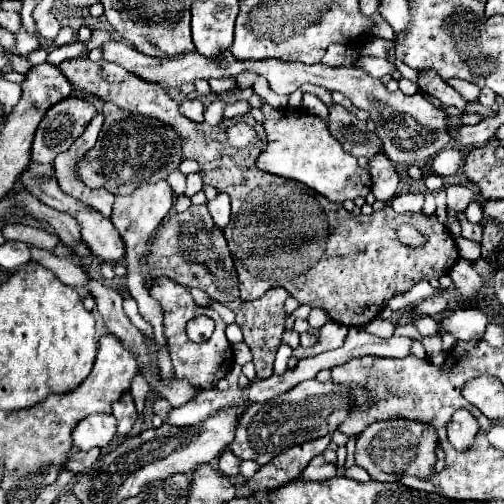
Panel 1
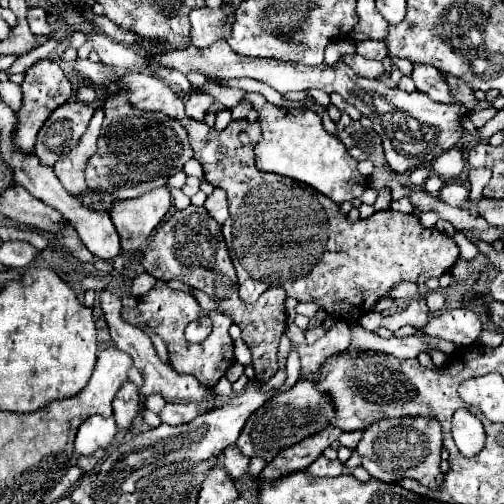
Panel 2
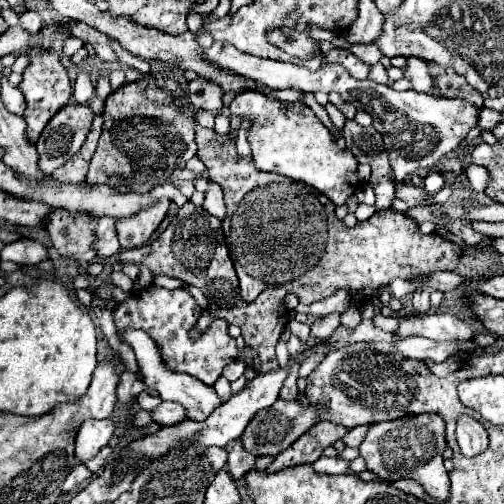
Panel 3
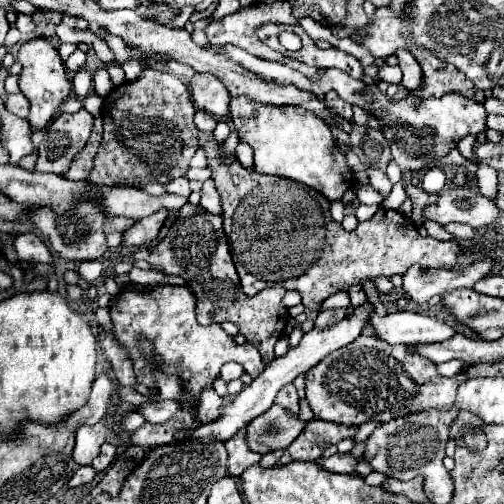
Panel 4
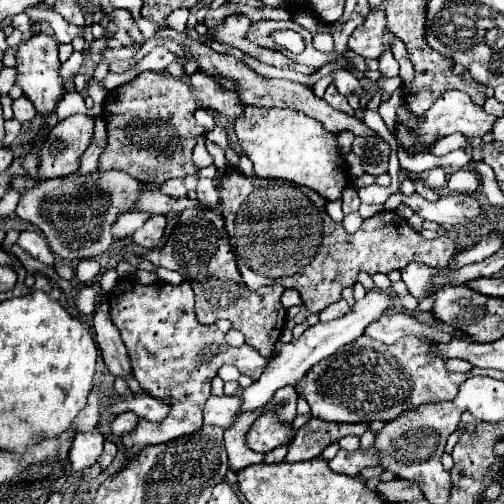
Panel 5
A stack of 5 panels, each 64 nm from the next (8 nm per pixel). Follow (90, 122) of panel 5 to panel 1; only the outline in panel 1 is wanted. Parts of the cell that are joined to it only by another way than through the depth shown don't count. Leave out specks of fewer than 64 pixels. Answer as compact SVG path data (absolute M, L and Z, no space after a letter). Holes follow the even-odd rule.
M68 96L68 100L56 102L38 124L32 142L32 162L54 162L56 154L66 152L70 144L82 136L94 116L96 106L92 100Z

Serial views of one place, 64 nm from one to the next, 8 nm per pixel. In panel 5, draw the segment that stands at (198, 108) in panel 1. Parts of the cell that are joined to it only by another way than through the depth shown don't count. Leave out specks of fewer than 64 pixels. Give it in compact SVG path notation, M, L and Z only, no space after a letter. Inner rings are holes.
M196 72L190 76L190 86L192 86L200 106L210 108L210 110L230 116L230 118L240 116L242 102L238 98L238 94L232 90L220 88L212 76L208 76L204 72Z

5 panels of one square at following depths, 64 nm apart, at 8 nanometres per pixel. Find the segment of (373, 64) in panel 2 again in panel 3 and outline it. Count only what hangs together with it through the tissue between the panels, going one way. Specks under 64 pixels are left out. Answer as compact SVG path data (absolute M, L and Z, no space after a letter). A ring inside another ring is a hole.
M334 50L334 52L330 52L328 56L324 56L324 62L338 62L338 64L342 64L354 78L368 78L368 74L370 74L370 64L366 64L366 62L362 62L362 60L358 60L352 52L348 52L348 50Z

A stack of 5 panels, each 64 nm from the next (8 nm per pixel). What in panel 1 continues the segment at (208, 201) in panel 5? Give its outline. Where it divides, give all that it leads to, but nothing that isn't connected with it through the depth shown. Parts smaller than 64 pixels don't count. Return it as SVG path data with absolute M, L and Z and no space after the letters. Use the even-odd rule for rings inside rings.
M218 194L212 202L208 202L208 208L216 226L224 230L230 220L230 198L226 194Z

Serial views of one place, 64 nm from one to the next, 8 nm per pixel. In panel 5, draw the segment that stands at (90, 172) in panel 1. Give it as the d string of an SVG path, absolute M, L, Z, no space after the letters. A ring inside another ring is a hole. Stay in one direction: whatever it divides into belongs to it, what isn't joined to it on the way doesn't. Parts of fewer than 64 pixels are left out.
M142 72L134 80L108 92L102 116L106 120L108 142L100 154L98 172L122 170L138 182L164 184L172 178L196 174L192 148L204 128L196 124L196 96L186 82L164 72Z

